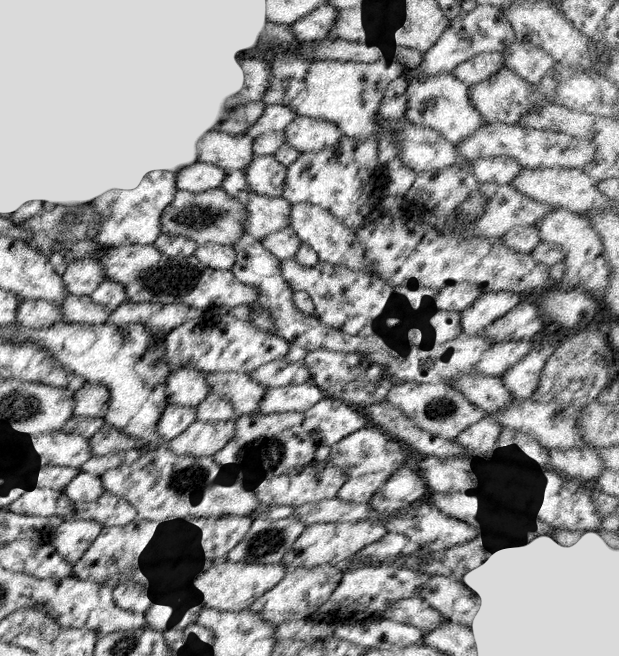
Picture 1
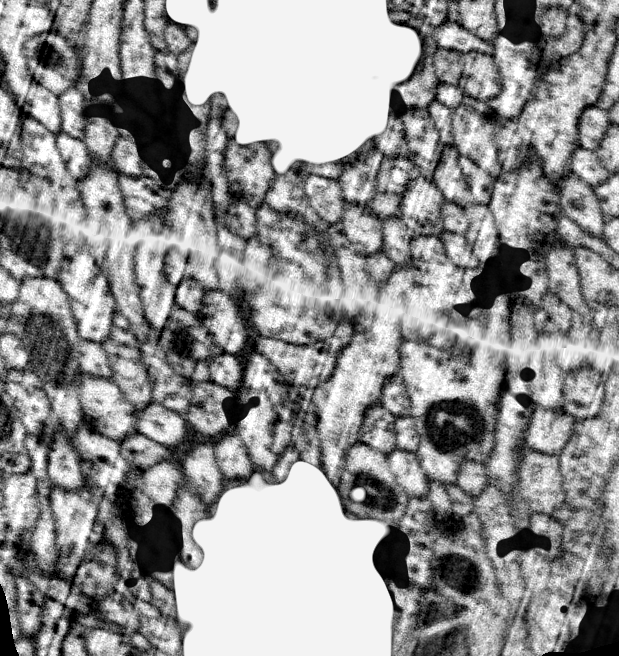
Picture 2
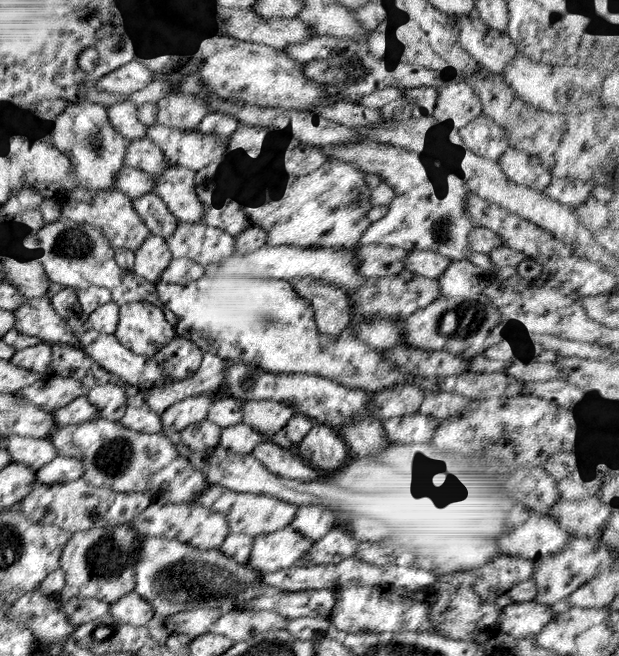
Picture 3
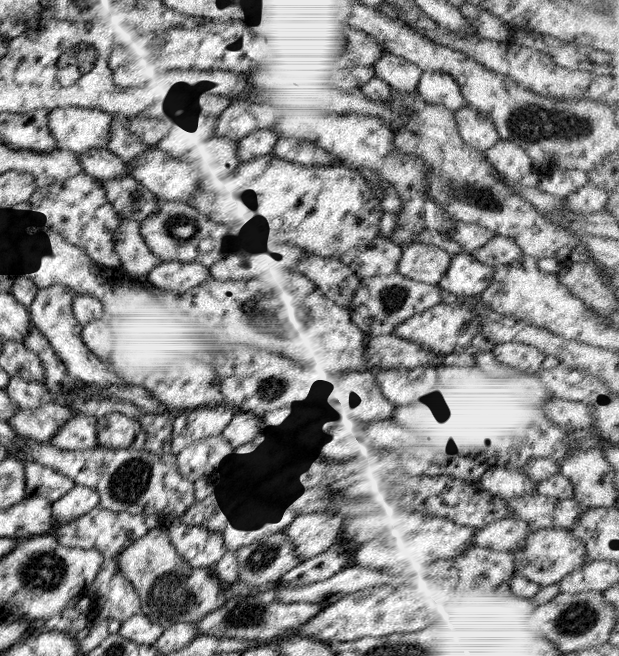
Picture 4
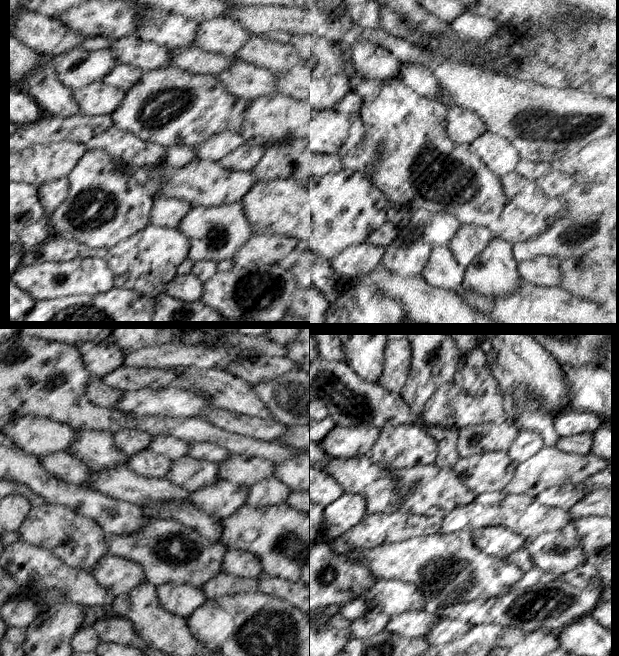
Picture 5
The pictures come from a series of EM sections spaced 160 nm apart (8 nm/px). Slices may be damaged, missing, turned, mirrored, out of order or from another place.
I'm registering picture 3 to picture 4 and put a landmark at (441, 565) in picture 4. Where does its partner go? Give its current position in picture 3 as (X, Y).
(443, 573)

